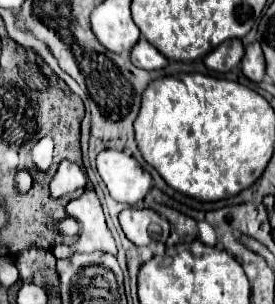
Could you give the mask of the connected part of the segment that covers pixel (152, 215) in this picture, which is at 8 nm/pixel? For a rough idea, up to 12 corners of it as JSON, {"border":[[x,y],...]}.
{"border":[[153,209],[119,213],[125,237],[137,247],[171,233]]}

